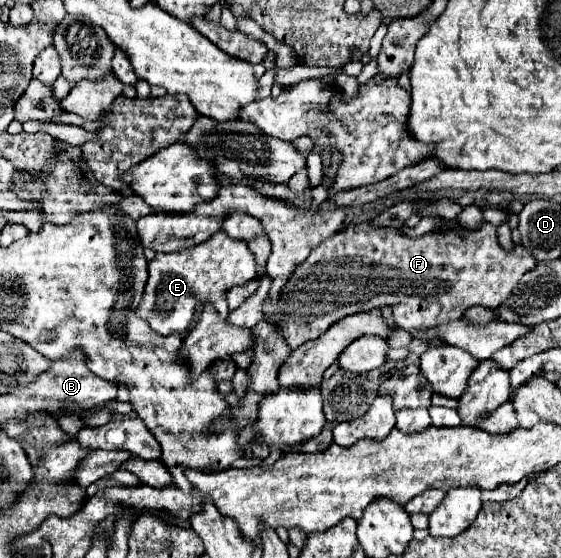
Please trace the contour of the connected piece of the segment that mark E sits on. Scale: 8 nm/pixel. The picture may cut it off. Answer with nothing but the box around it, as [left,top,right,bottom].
[138,231,256,335]

